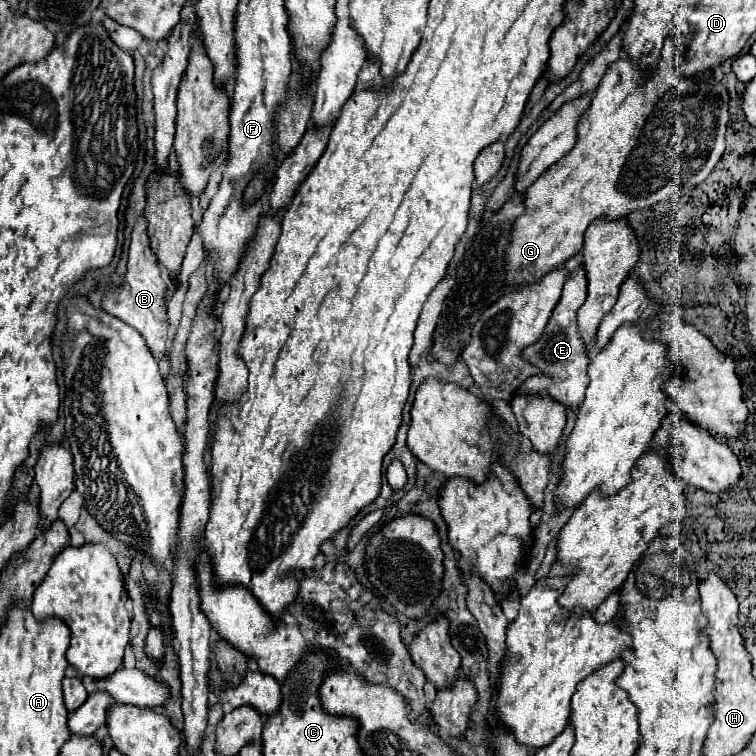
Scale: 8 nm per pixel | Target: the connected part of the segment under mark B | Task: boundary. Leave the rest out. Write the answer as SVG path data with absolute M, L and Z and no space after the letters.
M138 217L136 225L132 229L132 239L130 239L130 253L128 253L128 269L124 273L124 281L116 289L108 289L102 293L102 307L122 319L124 323L132 325L146 341L148 349L158 355L166 347L166 333L168 333L168 315L166 315L166 297L172 287L164 283L160 277L158 261L150 249L150 241L146 235L146 219Z

